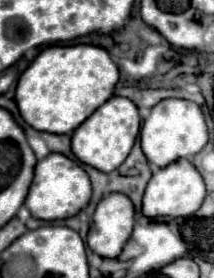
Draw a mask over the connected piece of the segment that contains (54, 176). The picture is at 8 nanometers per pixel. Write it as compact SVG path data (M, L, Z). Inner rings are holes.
M50 154L36 164L34 180L32 180L32 186L24 204L34 218L52 222L52 220L64 220L64 218L76 216L80 210L88 206L90 194L92 194L90 178L82 170L82 166L66 158L64 154Z

